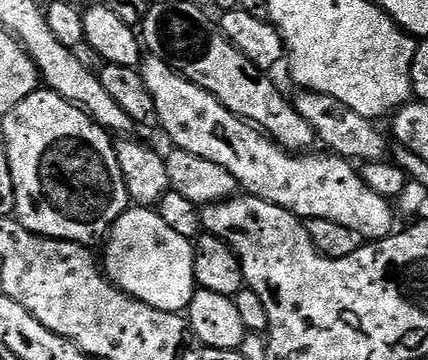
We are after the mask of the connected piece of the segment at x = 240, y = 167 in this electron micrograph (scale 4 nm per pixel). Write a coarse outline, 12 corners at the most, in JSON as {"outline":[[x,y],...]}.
{"outline":[[163,59],[140,66],[172,144],[248,196],[362,239],[394,206],[354,162],[290,151]]}

